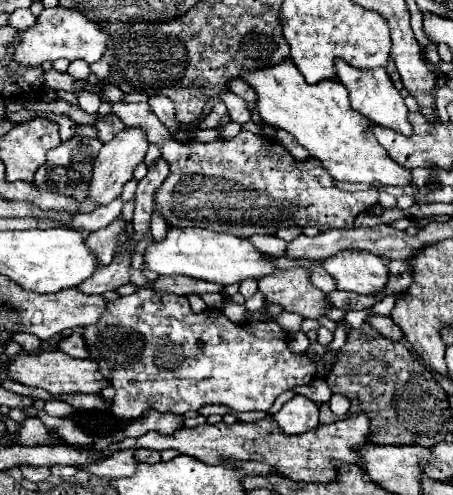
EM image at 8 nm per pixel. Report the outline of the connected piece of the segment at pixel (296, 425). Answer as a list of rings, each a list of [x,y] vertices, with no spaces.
[[[300,394],[282,406],[280,412],[274,414],[274,420],[284,434],[304,434],[320,426],[318,406]]]

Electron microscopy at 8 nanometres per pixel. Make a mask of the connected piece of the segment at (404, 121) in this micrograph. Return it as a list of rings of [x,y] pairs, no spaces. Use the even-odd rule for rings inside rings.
[[[336,60],[336,70],[338,70],[338,78],[340,82],[348,88],[350,92],[350,102],[352,108],[358,108],[360,114],[368,116],[374,124],[384,126],[384,128],[392,128],[404,136],[412,134],[412,124],[408,122],[408,110],[404,104],[404,98],[400,96],[400,92],[394,88],[390,76],[386,74],[384,68],[372,68],[372,70],[360,70],[360,68],[352,68],[350,64],[346,64],[344,60]]]

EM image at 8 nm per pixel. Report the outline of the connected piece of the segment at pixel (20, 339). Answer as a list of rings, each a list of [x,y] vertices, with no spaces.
[[[16,332],[16,334],[12,336],[12,340],[18,342],[24,352],[30,352],[30,354],[36,352],[36,350],[40,348],[40,344],[42,344],[42,340],[40,340],[36,334],[26,334],[26,332]]]

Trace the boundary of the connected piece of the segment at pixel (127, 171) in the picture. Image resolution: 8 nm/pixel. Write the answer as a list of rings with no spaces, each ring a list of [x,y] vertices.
[[[126,128],[120,134],[116,134],[110,142],[106,142],[100,150],[100,154],[94,160],[92,166],[92,180],[88,188],[88,196],[98,204],[98,206],[108,206],[112,200],[116,200],[122,194],[122,188],[126,182],[130,182],[134,176],[134,168],[144,162],[148,150],[148,140],[146,132],[142,128]]]

